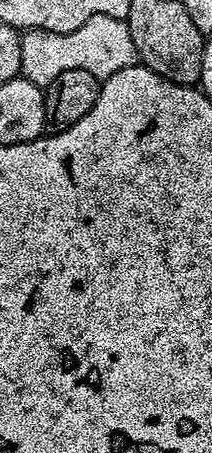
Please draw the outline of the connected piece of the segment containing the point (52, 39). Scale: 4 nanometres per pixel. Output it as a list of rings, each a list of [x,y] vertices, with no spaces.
[[[92,16],[79,26],[79,30],[70,32],[39,32],[29,30],[21,37],[21,75],[26,80],[35,82],[43,90],[49,87],[63,70],[87,70],[87,74],[95,74],[98,78],[104,78],[115,74],[124,68],[134,67],[137,60],[135,42],[131,42],[131,30],[125,20],[111,18],[110,16]]]

